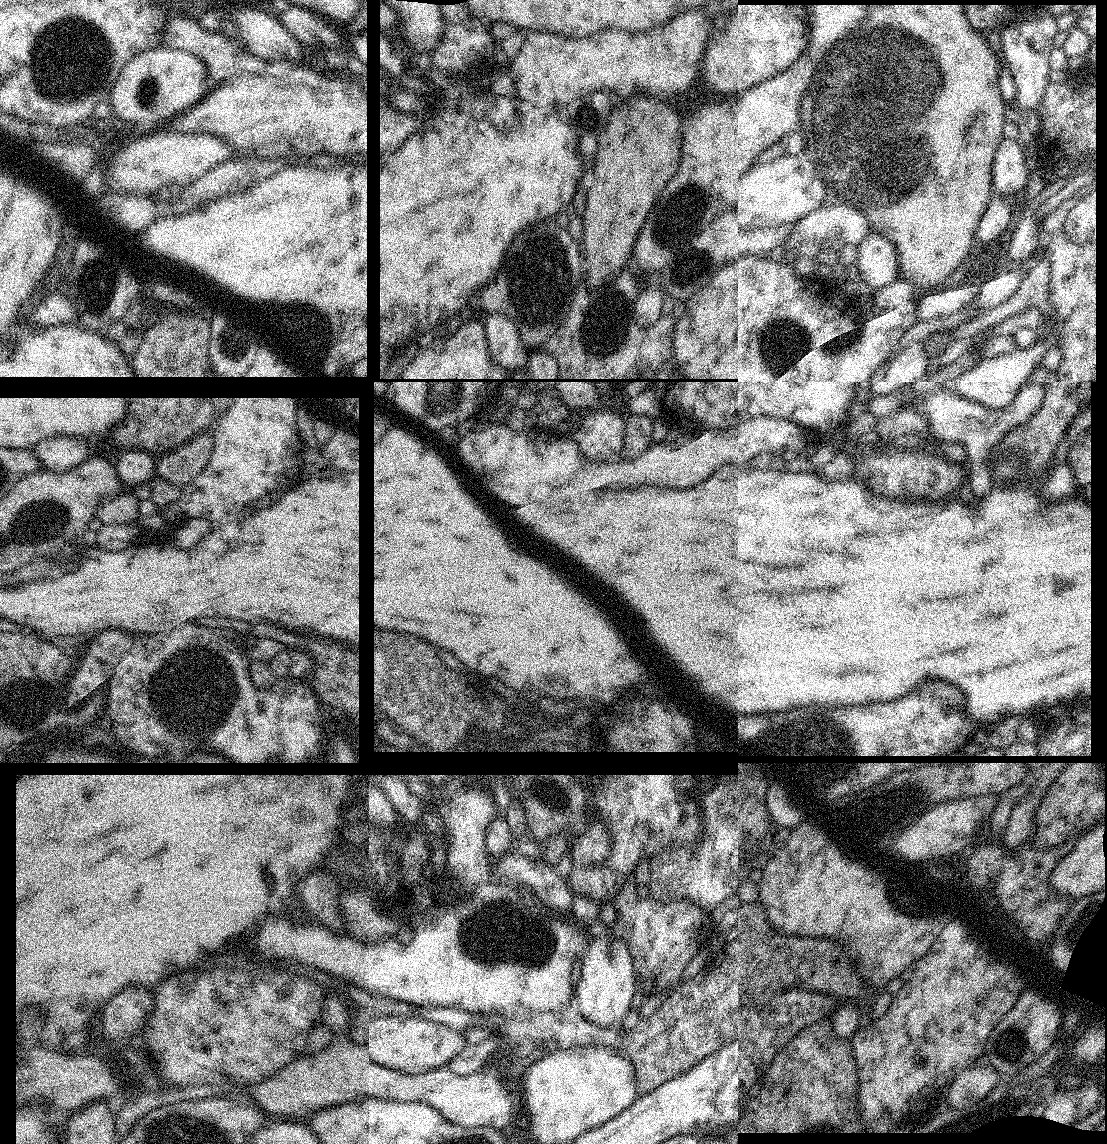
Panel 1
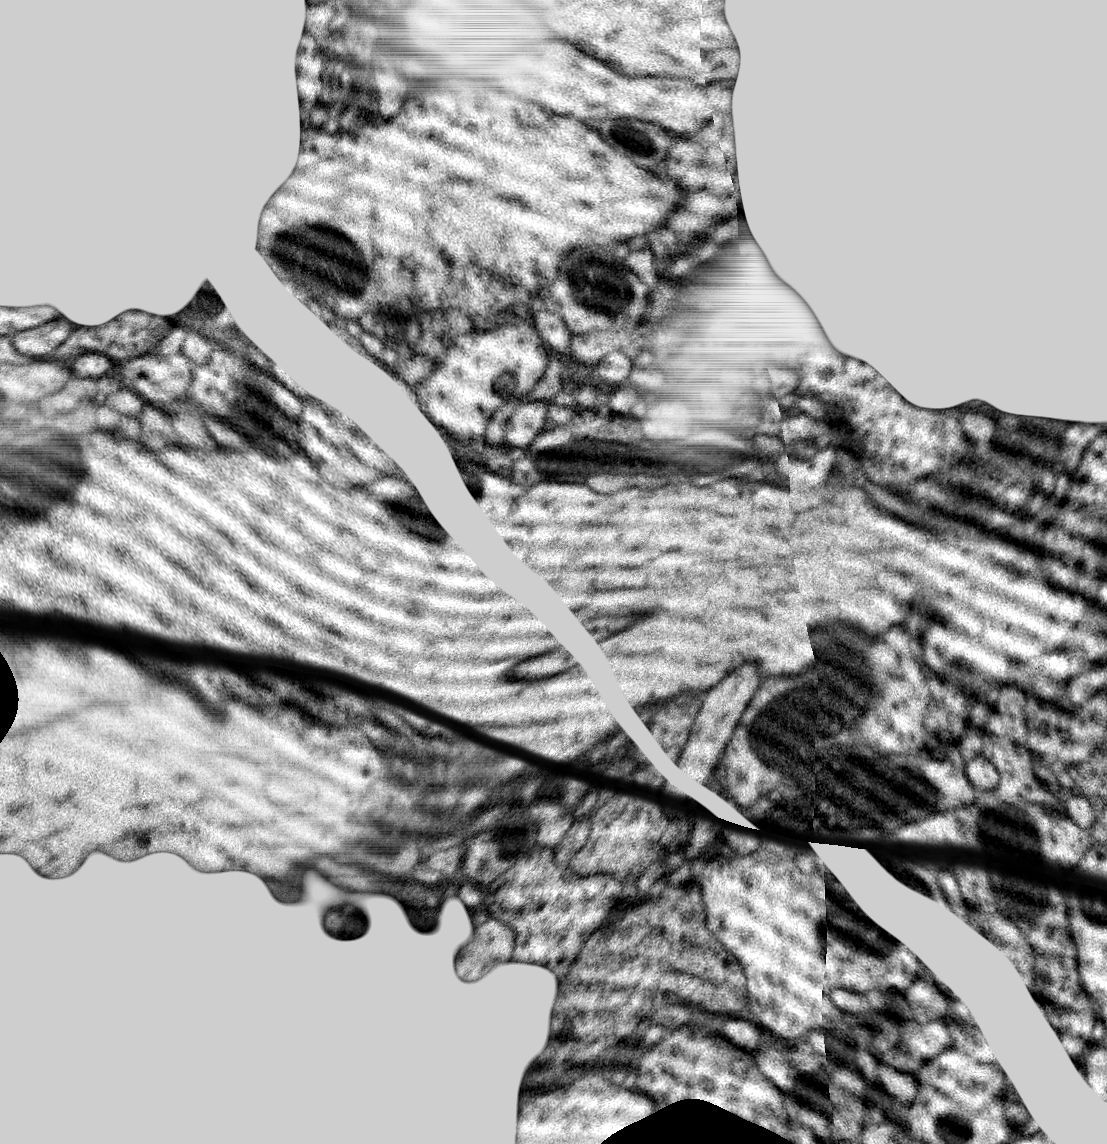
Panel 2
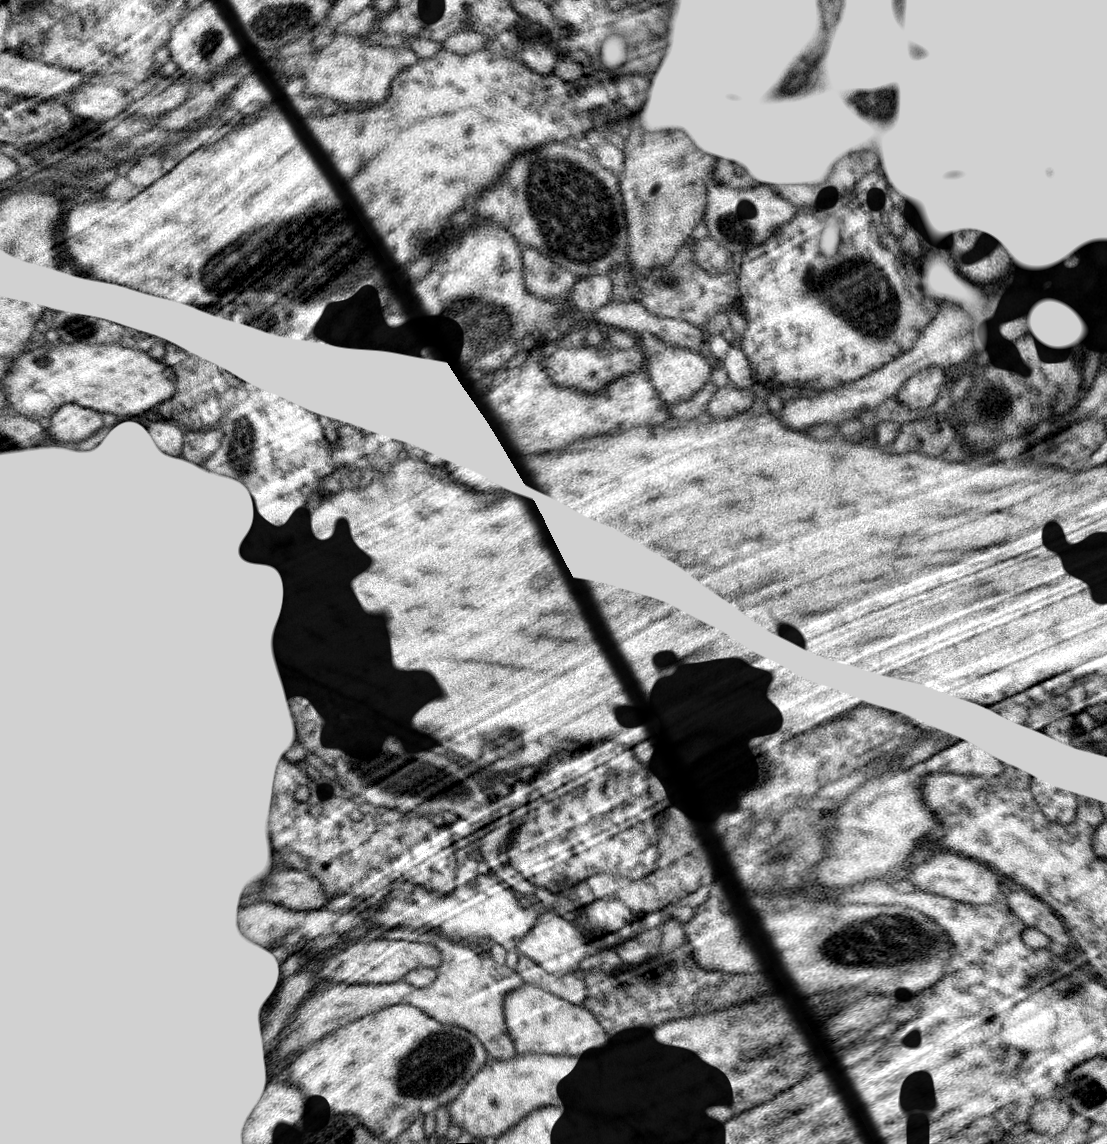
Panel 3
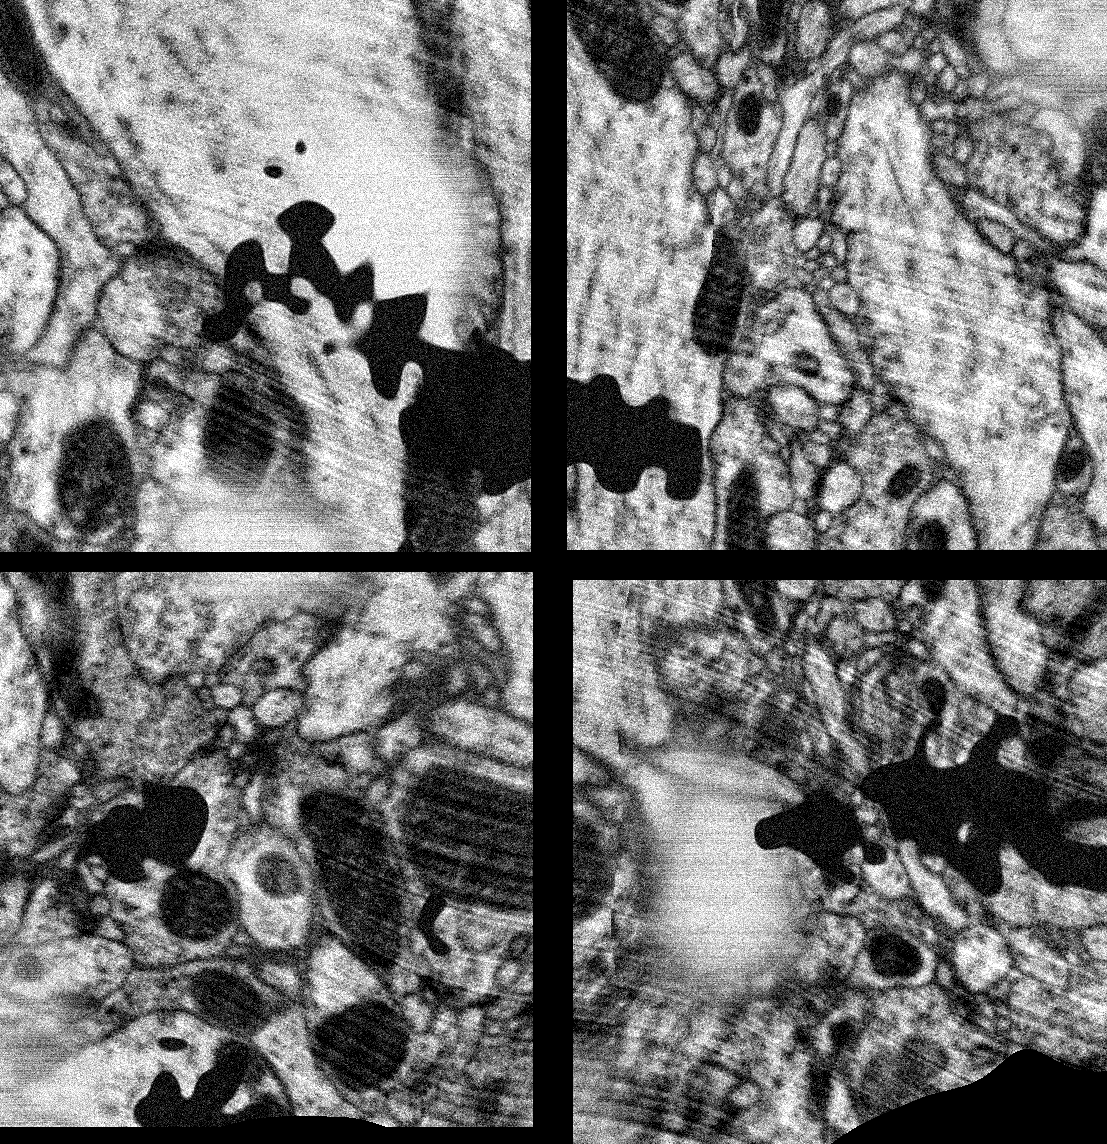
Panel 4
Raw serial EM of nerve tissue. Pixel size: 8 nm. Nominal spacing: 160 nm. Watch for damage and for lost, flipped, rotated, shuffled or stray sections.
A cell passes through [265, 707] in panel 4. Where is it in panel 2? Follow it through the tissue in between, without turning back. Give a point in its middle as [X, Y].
[724, 707]

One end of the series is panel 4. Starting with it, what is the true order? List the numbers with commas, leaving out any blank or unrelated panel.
4, 2, 1, 3

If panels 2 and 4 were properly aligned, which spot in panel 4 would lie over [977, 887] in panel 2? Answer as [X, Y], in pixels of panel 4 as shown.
[234, 968]

